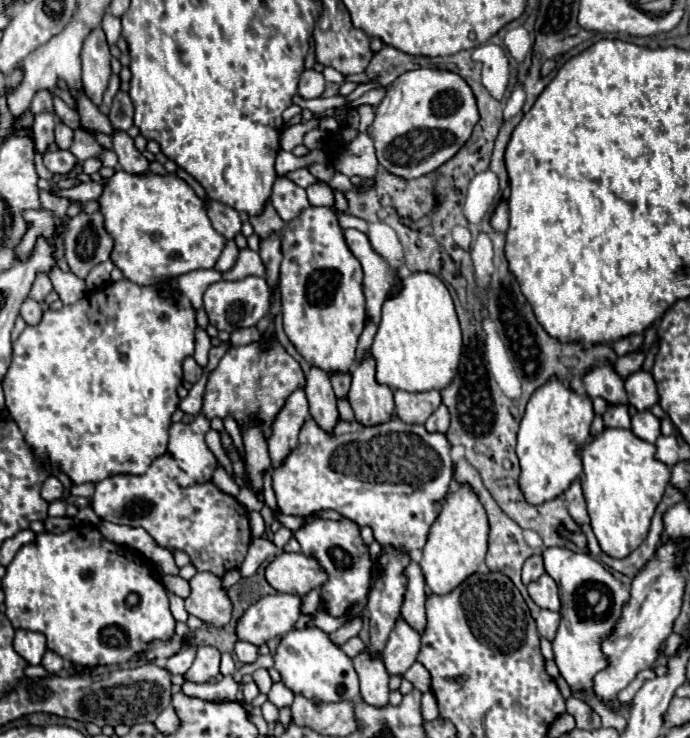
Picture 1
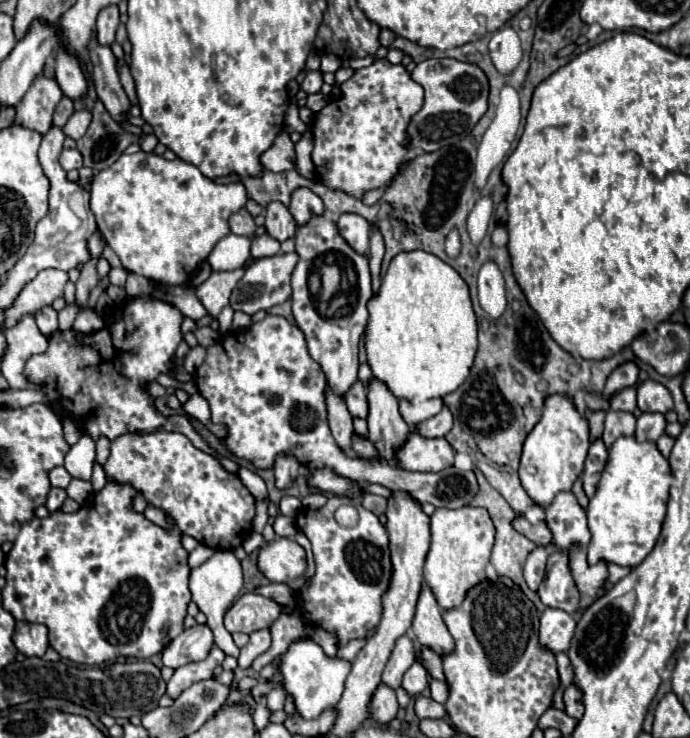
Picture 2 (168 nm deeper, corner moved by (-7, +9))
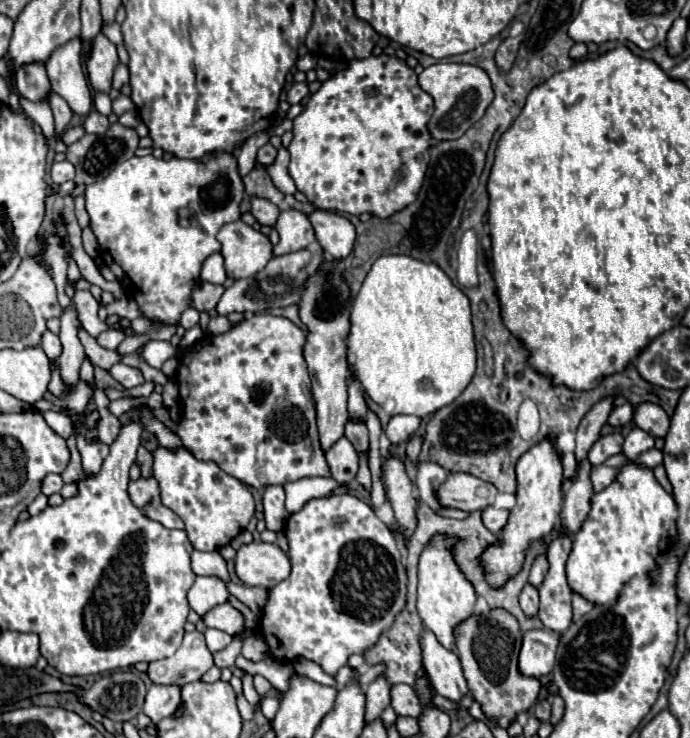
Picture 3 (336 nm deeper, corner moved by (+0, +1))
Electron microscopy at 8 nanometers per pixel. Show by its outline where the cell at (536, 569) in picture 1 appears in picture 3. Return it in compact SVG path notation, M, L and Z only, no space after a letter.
M530 583L524 585L522 593L520 593L520 607L524 609L526 615L536 615L538 611L538 589Z

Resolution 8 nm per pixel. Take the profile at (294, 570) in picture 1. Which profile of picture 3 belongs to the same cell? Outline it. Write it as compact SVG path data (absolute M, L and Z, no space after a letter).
M252 541L250 545L242 545L236 555L236 575L242 579L242 583L262 589L272 589L274 585L282 583L290 575L290 559L288 555L274 543L264 541Z

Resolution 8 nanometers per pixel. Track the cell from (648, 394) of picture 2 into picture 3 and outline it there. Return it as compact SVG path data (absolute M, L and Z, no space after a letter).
M644 401L634 411L634 423L652 437L664 437L670 427L670 417L660 405Z

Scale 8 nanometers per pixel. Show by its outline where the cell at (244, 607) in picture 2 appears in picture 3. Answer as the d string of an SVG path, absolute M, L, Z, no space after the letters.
M230 603L214 607L204 617L204 623L206 623L206 627L220 629L232 637L238 637L244 631L244 615L236 607L232 607Z

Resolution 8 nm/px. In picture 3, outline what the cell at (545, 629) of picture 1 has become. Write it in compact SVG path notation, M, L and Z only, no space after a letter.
M532 629L524 633L518 667L524 675L548 675L556 661L558 637L552 629Z

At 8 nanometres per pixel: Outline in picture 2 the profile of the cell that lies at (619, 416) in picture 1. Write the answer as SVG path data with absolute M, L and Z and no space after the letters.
M607 411L605 417L605 429L603 429L603 443L609 449L611 443L615 443L617 437L633 435L635 431L635 417L631 413L623 411Z

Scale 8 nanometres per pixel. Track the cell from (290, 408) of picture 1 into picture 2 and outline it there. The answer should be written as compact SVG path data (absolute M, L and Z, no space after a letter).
M281 455L281 457L277 457L273 471L275 471L275 487L283 491L283 489L289 489L293 485L293 481L297 479L299 463L291 455Z

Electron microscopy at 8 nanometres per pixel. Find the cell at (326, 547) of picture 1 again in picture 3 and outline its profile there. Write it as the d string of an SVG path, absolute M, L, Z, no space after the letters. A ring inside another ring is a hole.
M350 493L308 501L300 511L290 515L284 533L290 545L288 557L292 561L292 573L284 583L268 589L268 603L258 631L276 659L292 661L296 657L308 657L322 665L328 675L336 675L346 665L348 655L364 653L402 611L406 603L406 567L402 553L392 531L376 517L372 507ZM338 517L344 519L342 525L334 525ZM338 565L340 579L334 579Z

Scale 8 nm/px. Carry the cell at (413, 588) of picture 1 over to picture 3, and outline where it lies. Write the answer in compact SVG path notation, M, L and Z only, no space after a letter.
M422 629L420 633L420 647L422 647L422 665L434 689L452 701L458 701L462 695L468 693L466 679L462 675L460 659L454 651L442 647L430 629Z

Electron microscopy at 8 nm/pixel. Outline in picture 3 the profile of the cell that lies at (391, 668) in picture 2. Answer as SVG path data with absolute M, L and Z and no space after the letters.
M386 677L374 679L366 689L366 721L382 715L384 707L390 705L390 683Z

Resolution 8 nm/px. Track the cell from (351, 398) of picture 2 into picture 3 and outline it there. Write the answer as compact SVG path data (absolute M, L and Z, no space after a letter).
M350 419L346 423L346 433L344 435L354 445L356 451L366 451L368 449L368 429L366 429L366 423L362 423L360 419Z

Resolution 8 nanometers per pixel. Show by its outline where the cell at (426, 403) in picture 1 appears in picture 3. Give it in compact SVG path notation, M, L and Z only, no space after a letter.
M394 415L386 425L386 435L392 445L398 445L402 441L408 441L420 427L420 423L422 419L414 415Z

